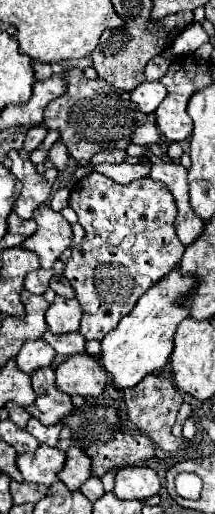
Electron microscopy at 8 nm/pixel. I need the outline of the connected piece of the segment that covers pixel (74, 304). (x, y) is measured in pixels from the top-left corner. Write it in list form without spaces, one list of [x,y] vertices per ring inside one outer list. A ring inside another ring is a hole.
[[[57,295],[49,305],[45,319],[51,333],[73,333],[79,329],[81,305],[77,299],[65,299]]]

